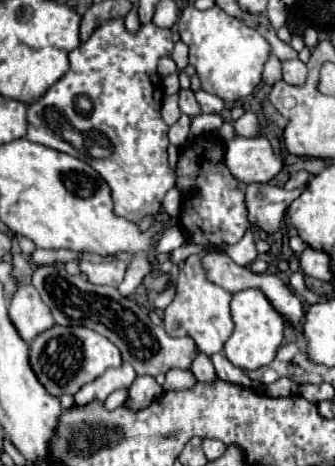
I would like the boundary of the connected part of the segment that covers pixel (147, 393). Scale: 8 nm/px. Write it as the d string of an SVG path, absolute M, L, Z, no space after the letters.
M138 375L128 389L128 399L124 401L124 405L130 409L144 409L158 395L162 395L162 387L154 381L154 377Z

